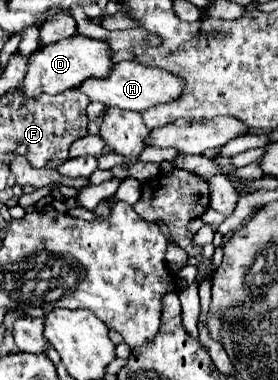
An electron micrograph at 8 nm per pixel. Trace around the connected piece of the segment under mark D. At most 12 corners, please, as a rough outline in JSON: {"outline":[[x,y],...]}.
{"outline":[[82,34],[36,50],[24,94],[60,94],[110,76],[106,40]]}

